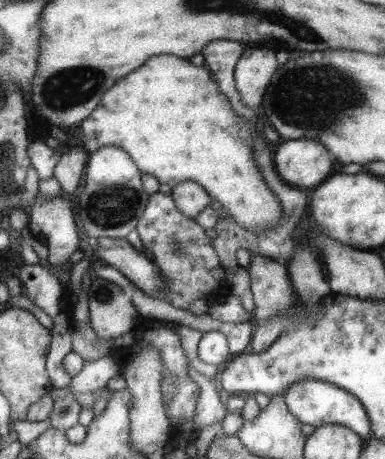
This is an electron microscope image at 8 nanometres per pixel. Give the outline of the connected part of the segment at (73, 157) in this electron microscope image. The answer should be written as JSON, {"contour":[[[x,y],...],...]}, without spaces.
{"contour":[[[73,146],[59,155],[60,159],[52,168],[52,177],[59,183],[61,193],[73,198],[83,182],[89,154],[81,146]]]}

